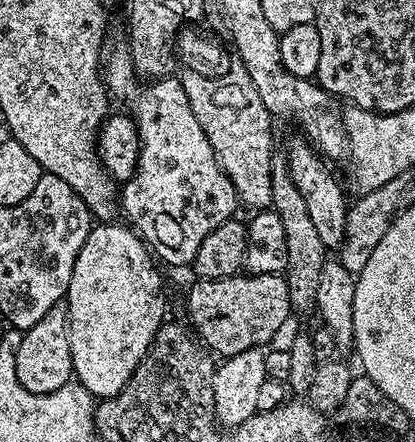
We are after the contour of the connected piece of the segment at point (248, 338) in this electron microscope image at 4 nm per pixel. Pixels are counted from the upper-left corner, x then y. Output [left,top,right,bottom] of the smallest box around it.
[188,274,293,358]

